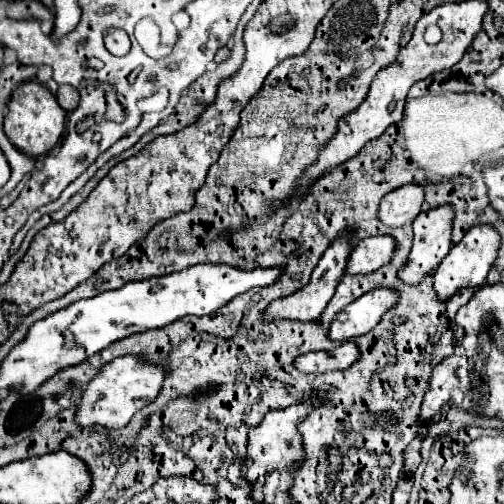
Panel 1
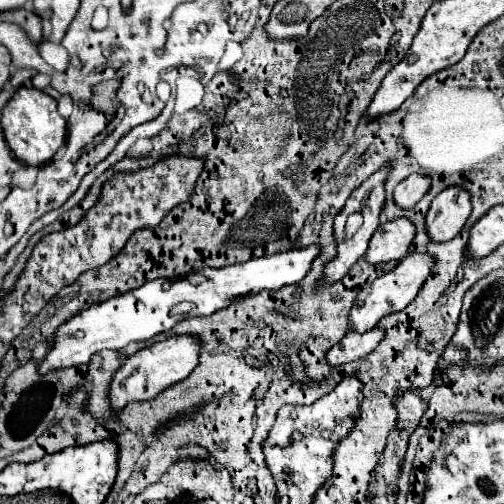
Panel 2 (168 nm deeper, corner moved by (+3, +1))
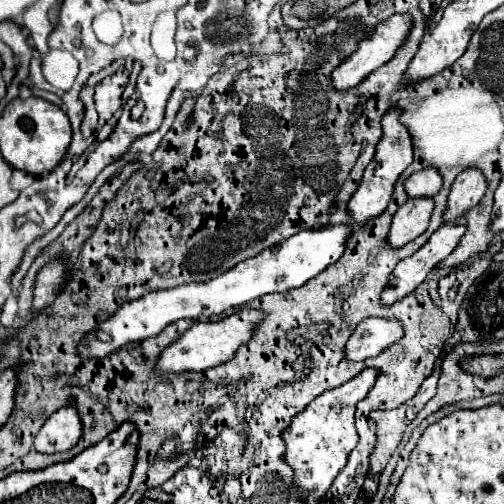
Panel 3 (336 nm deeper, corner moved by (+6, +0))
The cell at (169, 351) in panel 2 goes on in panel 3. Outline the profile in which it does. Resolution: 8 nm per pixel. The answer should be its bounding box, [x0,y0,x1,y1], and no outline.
[154,310,262,374]

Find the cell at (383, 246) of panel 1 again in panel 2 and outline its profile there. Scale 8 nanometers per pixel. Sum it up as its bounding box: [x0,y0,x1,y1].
[365,217,415,263]

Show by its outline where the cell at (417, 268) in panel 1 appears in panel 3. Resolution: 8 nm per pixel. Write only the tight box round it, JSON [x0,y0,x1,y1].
[442,168,486,226]

